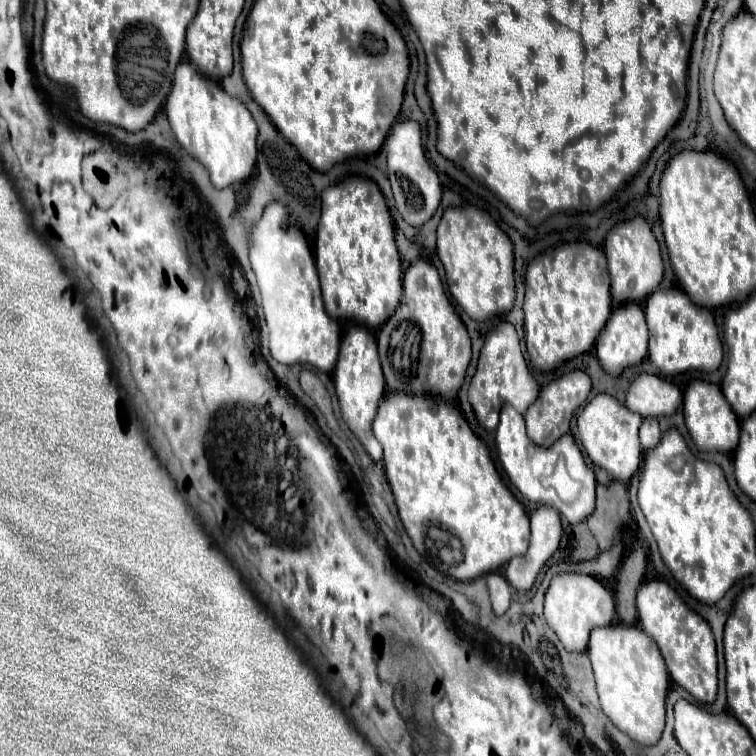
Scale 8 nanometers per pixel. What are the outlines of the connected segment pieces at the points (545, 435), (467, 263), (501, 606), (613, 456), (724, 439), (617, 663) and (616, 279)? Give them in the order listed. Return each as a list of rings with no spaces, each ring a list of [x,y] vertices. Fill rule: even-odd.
[[[581,370],[567,372],[561,378],[553,380],[551,384],[543,386],[541,392],[539,392],[539,398],[535,400],[535,404],[531,404],[531,408],[525,414],[527,436],[533,440],[533,444],[543,446],[543,448],[549,448],[563,434],[569,434],[569,422],[571,422],[575,410],[587,400],[589,392],[591,392],[591,380]]]
[[[473,206],[447,208],[437,228],[437,254],[445,266],[449,292],[467,316],[485,322],[513,308],[513,244],[487,212]]]
[[[491,572],[491,574],[485,576],[485,580],[487,580],[487,590],[489,590],[489,600],[491,600],[493,614],[495,614],[495,616],[503,616],[503,614],[507,612],[509,604],[511,604],[511,594],[513,594],[513,590],[511,590],[511,586],[507,584],[505,576],[501,576],[501,574]]]
[[[597,394],[577,416],[577,428],[581,446],[593,464],[601,466],[613,480],[629,482],[639,470],[643,454],[639,446],[639,426],[641,416],[629,412],[617,398],[609,394]]]
[[[691,380],[685,390],[683,416],[685,416],[689,436],[693,438],[699,452],[733,452],[737,448],[739,420],[731,412],[731,406],[727,404],[719,386],[703,382],[703,380]]]
[[[607,626],[591,632],[587,654],[593,664],[597,696],[603,712],[629,738],[643,746],[655,746],[665,726],[665,698],[669,674],[657,644],[637,626]]]
[[[633,218],[617,224],[605,238],[603,252],[609,262],[611,276],[611,296],[617,304],[643,302],[661,282],[663,278],[663,260],[659,252],[659,244],[643,218]]]

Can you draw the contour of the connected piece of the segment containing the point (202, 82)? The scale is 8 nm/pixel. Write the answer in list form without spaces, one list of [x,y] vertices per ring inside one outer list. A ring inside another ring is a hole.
[[[181,62],[175,70],[165,114],[177,142],[205,166],[215,188],[221,190],[251,176],[257,156],[257,126],[251,112],[239,100],[231,100],[217,82],[199,76],[191,62]]]

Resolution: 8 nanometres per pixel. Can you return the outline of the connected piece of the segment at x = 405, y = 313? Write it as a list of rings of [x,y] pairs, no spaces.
[[[415,260],[403,276],[403,302],[377,334],[385,384],[399,394],[429,394],[447,402],[457,398],[471,362],[469,334],[453,310],[439,272],[425,260]]]

